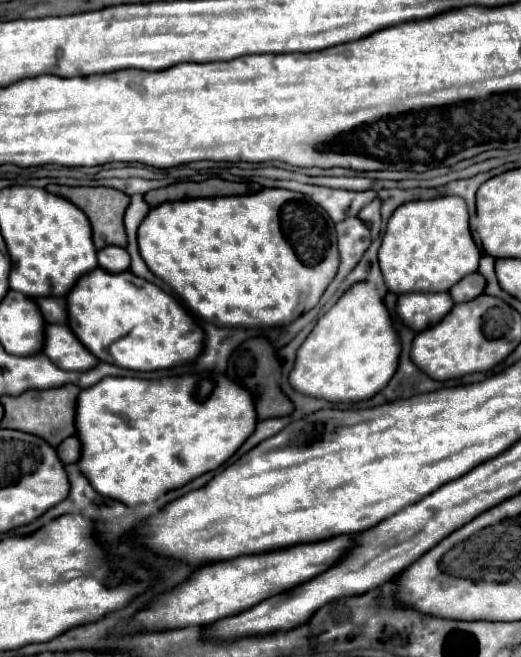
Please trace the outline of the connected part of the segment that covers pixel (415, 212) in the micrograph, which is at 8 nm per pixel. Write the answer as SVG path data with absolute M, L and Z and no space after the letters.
M438 197L430 201L410 201L406 205L400 205L388 219L388 227L378 251L380 269L384 273L384 281L388 289L396 295L414 293L414 291L438 293L438 291L448 291L462 277L466 277L468 273L474 273L478 269L480 253L472 239L468 221L470 221L468 207L466 207L466 201L462 201L462 197Z

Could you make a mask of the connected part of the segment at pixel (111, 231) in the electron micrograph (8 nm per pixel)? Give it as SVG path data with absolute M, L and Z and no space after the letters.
M48 185L48 191L72 201L76 207L80 207L90 223L92 223L92 231L94 231L94 245L96 249L102 249L106 245L120 245L126 247L126 231L124 231L124 211L130 203L130 197L124 195L118 189L110 189L110 187L64 187L64 185Z

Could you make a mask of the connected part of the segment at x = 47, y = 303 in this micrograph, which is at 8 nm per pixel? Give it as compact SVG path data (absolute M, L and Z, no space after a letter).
M40 297L34 301L40 307L46 323L66 323L66 301L64 301L64 297Z

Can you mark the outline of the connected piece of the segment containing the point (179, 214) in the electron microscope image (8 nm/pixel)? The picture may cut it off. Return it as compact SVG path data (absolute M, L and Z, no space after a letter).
M264 189L254 195L234 195L214 199L206 197L162 203L154 207L138 227L140 255L148 265L148 269L158 279L168 283L196 317L208 323L220 327L258 327L258 329L288 325L296 317L318 305L324 289L330 285L338 269L338 253L336 247L330 245L326 221L310 203L296 201L302 197L304 197L302 193L288 189Z

